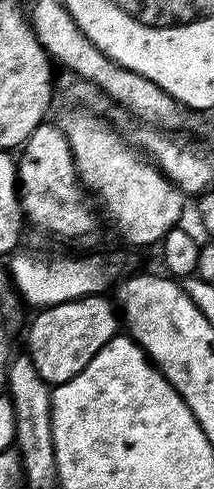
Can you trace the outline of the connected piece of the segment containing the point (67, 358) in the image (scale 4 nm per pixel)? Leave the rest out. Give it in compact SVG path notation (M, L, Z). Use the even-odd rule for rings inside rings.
M89 295L83 299L73 299L60 305L41 308L35 314L38 316L31 321L30 328L26 331L25 350L36 365L36 373L40 373L45 383L57 385L76 377L76 373L80 373L80 369L84 369L84 365L88 365L88 361L92 361L92 357L96 357L96 353L100 353L100 349L104 349L104 345L119 334L120 311L108 300L106 295Z

